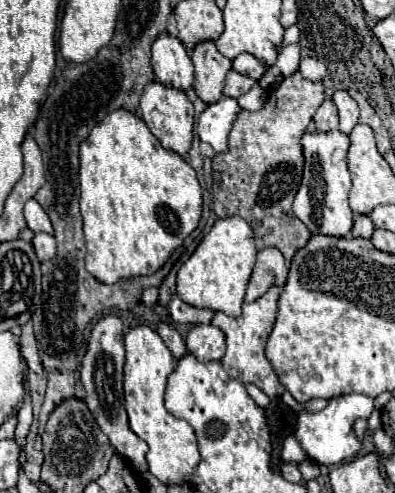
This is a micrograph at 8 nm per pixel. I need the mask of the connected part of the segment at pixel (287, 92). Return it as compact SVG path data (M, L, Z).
M295 71L293 75L285 77L281 83L269 89L267 103L261 111L239 113L229 133L229 149L213 157L213 211L217 213L217 217L231 217L239 213L251 225L257 249L277 247L283 253L285 261L291 261L297 249L301 249L311 237L307 225L293 215L291 203L303 177L303 145L299 143L299 139L303 137L309 121L313 119L317 107L323 101L325 101L323 81L307 81L301 77L299 71Z

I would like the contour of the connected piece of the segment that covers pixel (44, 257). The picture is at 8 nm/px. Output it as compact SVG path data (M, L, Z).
M35 233L33 237L33 247L37 253L39 261L49 261L55 257L55 237L47 235L47 233Z

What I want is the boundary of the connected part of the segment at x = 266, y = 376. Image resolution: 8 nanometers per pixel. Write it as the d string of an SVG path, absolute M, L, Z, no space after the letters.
M269 287L269 291L263 297L259 297L255 303L243 303L243 313L239 317L229 317L229 315L217 311L211 321L227 337L227 351L221 359L227 373L241 383L255 383L267 397L281 397L285 391L285 387L279 383L271 363L265 357L265 341L275 323L279 293L281 293L279 287Z

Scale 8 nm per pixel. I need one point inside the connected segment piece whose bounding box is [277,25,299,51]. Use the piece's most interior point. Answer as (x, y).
(291, 35)

